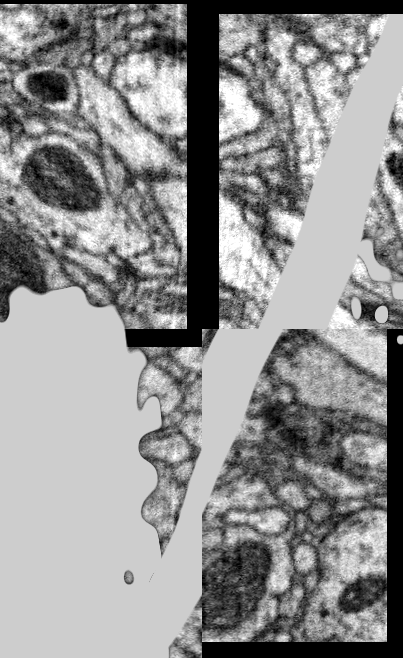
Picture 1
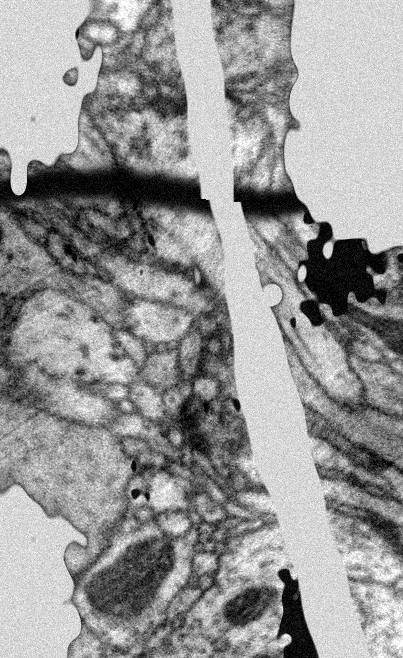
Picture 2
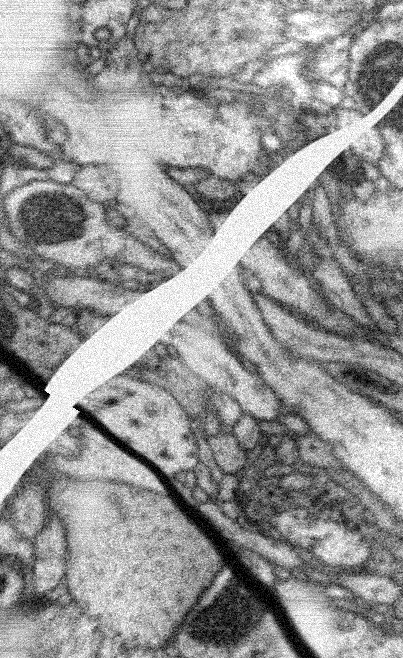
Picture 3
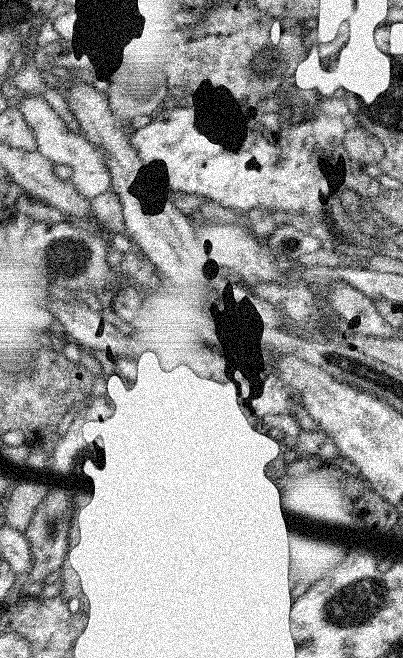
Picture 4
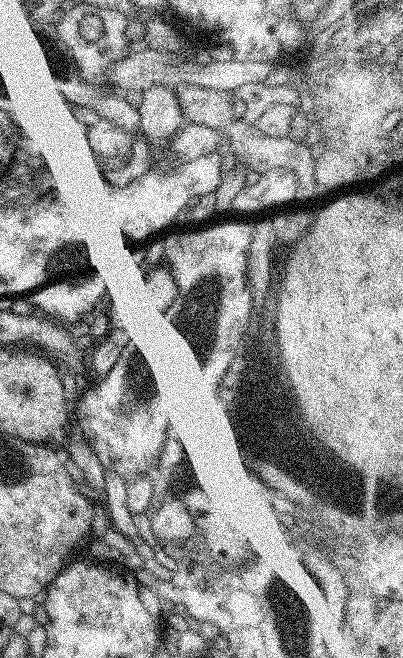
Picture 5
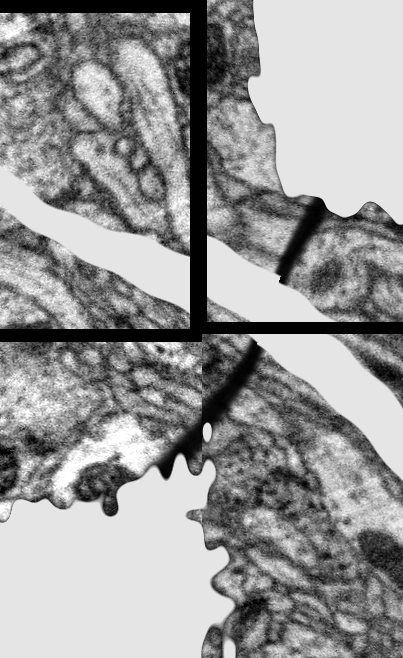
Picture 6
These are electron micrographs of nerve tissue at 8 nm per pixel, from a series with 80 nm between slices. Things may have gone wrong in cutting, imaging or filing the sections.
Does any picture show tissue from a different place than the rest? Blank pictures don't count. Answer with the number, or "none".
5

